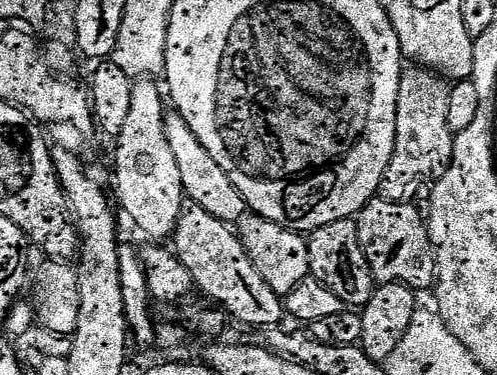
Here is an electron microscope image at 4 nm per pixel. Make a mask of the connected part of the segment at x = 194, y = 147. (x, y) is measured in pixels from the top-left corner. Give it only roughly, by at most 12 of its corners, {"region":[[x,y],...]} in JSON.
{"region":[[174,108],[165,136],[184,195],[228,224],[248,213],[233,180]]}

